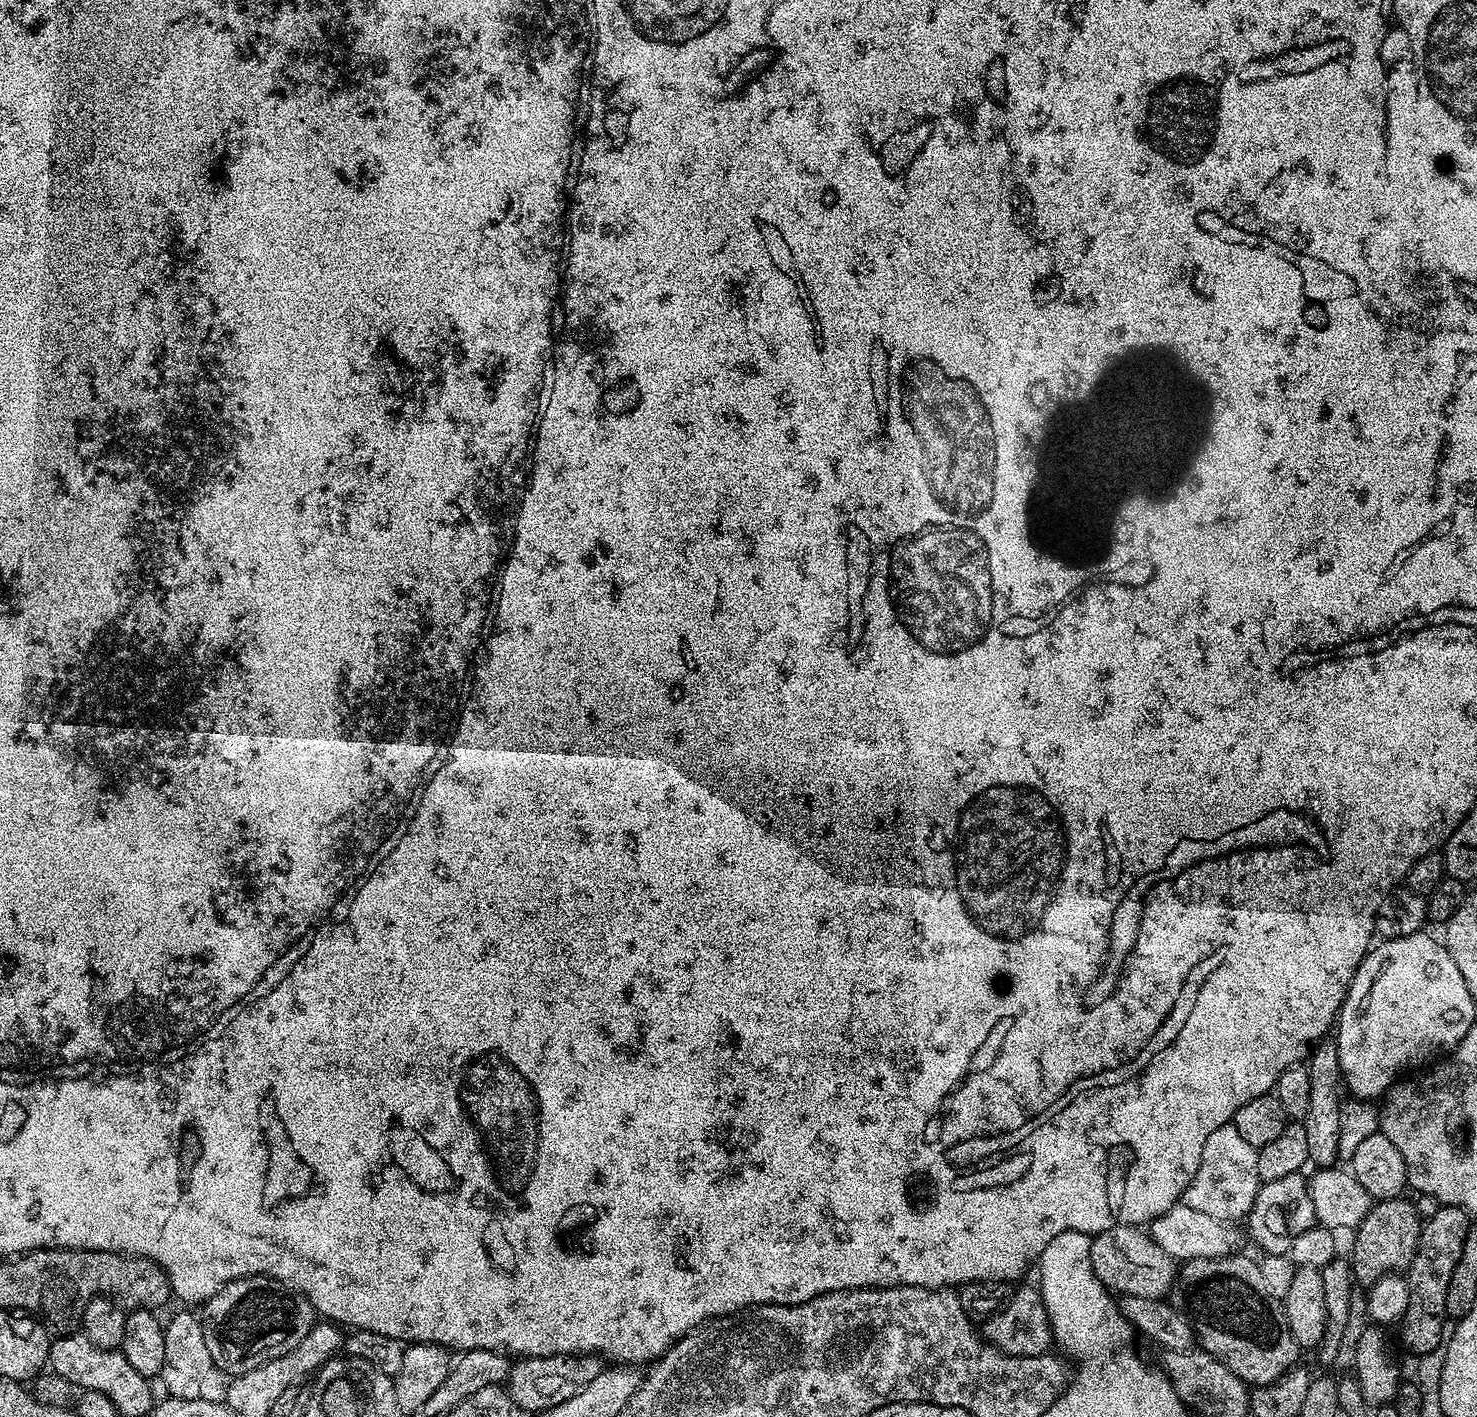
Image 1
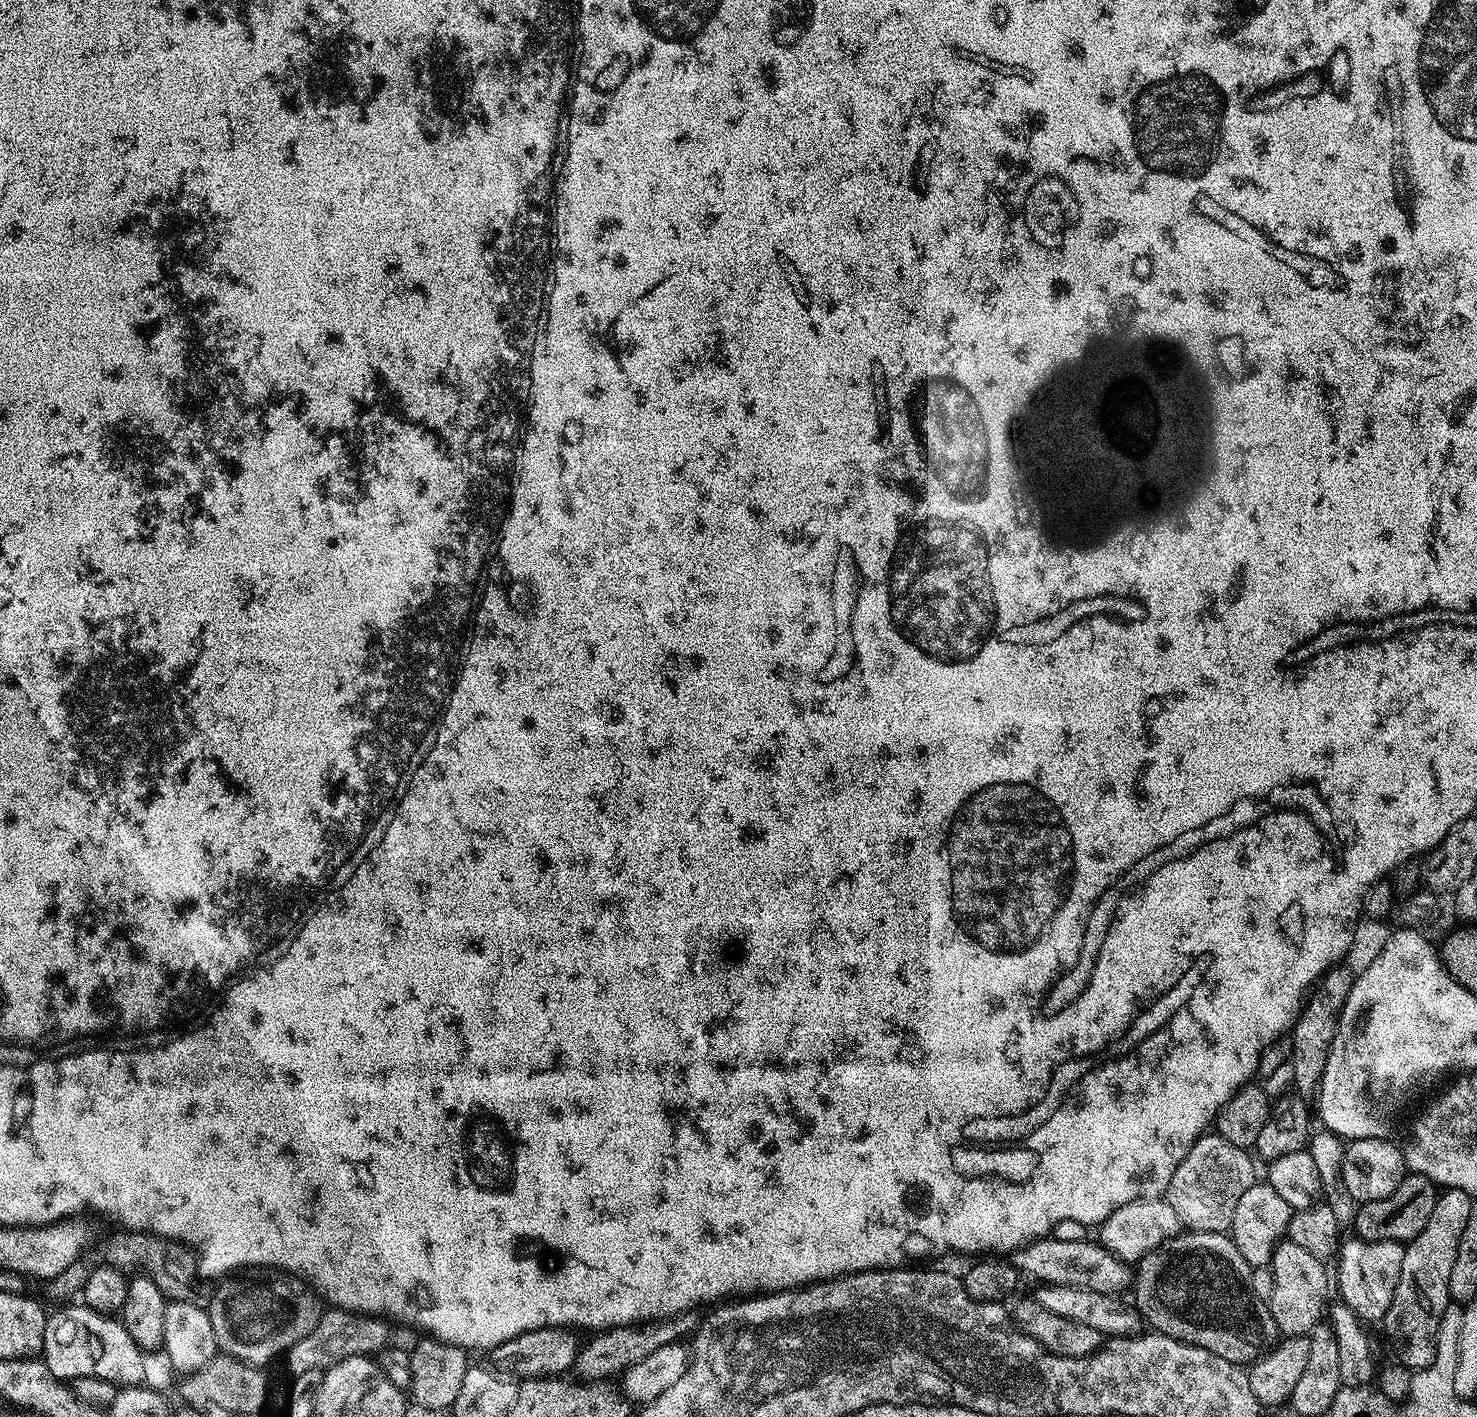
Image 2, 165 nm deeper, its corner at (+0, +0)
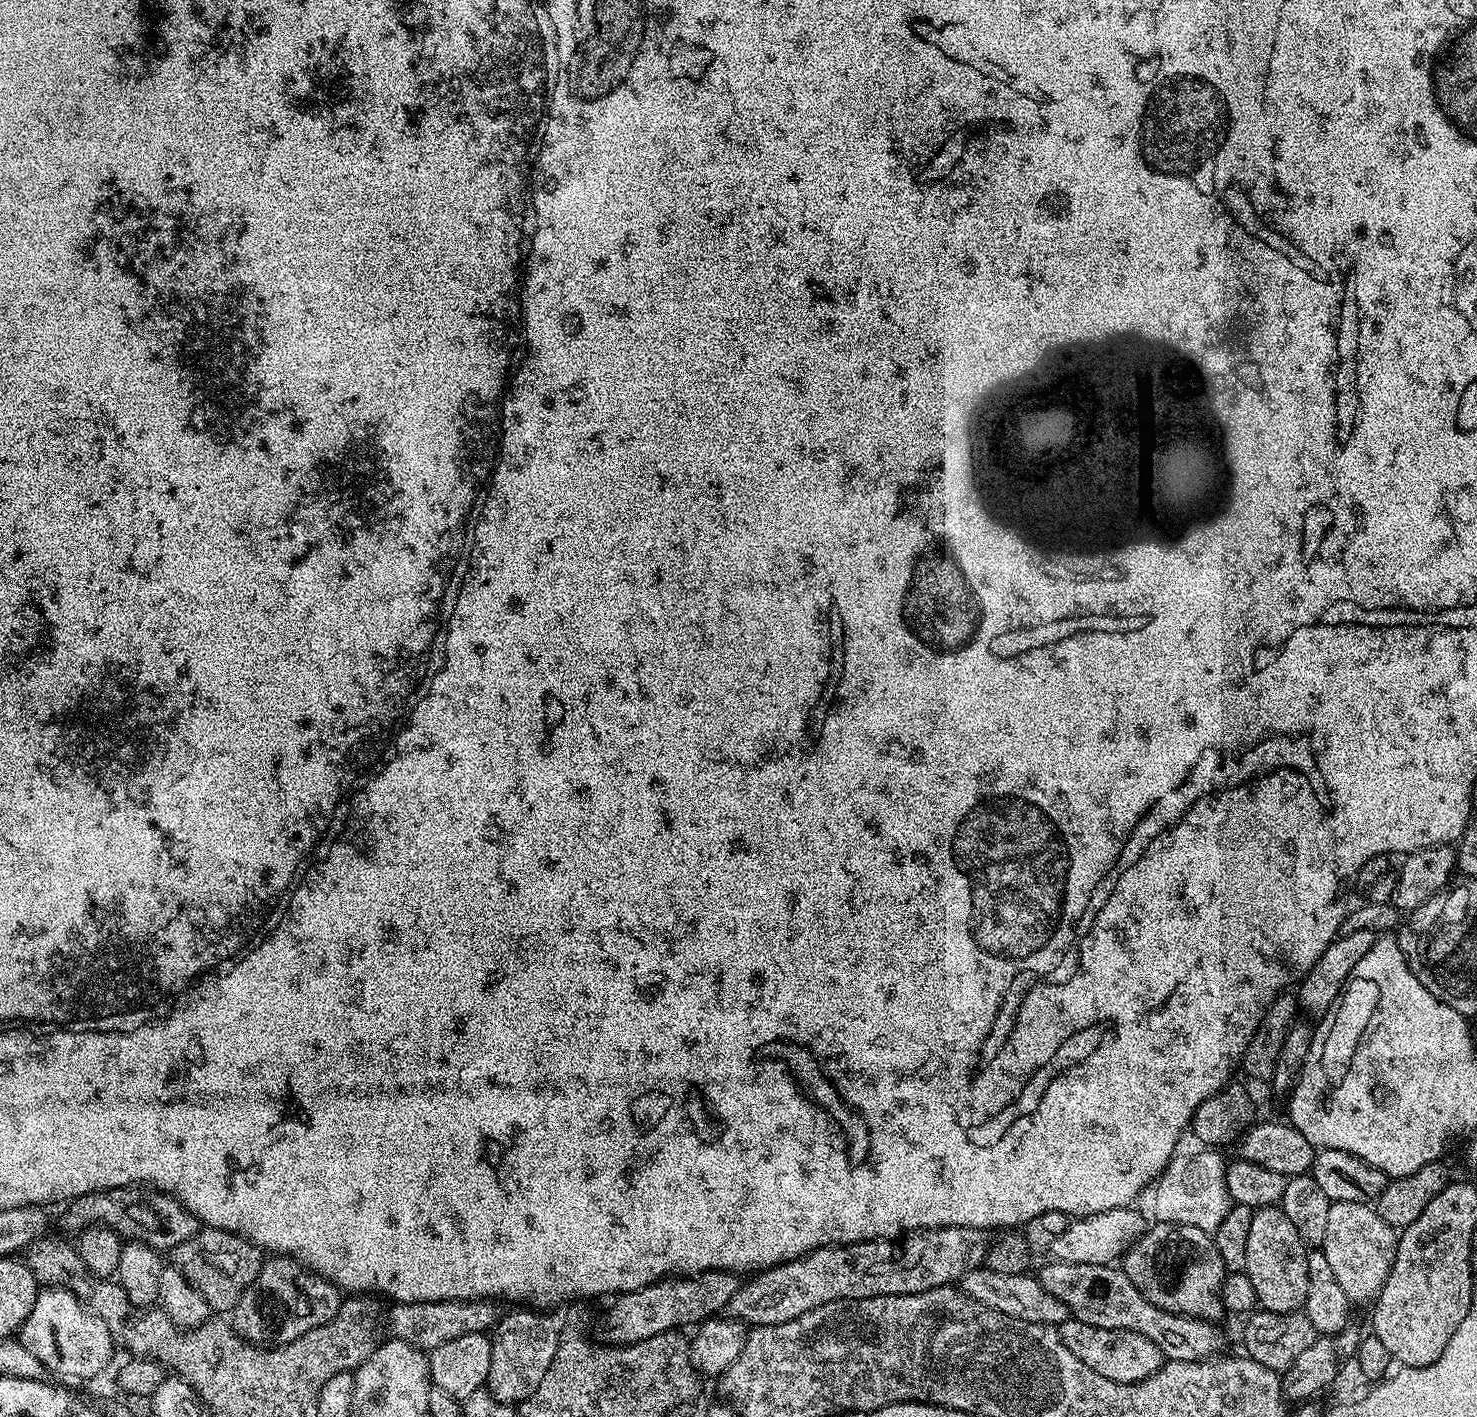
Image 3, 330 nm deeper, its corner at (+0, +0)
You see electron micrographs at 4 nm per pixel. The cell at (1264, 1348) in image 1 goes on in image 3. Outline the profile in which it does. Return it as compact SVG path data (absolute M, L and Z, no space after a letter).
M1156 1222L1145 1231L1140 1239L1132 1243L1131 1248L1122 1257L1124 1273L1134 1282L1134 1286L1151 1304L1174 1314L1193 1316L1199 1320L1219 1321L1225 1315L1222 1292L1226 1269L1222 1256L1216 1249L1216 1241L1209 1233L1198 1230L1198 1226L1185 1224L1165 1224Z

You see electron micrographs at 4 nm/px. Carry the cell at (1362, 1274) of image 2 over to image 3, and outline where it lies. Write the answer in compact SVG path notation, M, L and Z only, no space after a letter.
M1332 1201L1330 1214L1326 1218L1326 1238L1322 1245L1322 1251L1327 1261L1330 1262L1335 1277L1338 1278L1339 1286L1342 1286L1352 1302L1358 1302L1358 1300L1368 1300L1367 1302L1375 1301L1376 1295L1382 1290L1382 1286L1394 1266L1397 1239L1397 1229L1391 1228L1377 1214L1372 1204Z

